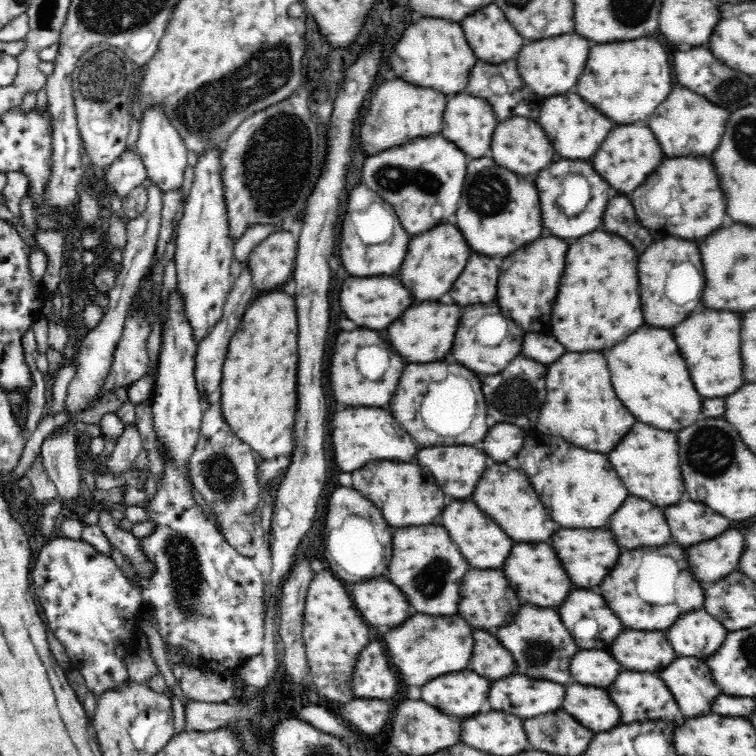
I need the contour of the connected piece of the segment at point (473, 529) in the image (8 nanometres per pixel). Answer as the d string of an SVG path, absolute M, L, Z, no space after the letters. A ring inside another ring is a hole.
M452 502L444 510L442 526L448 528L452 540L460 546L460 552L468 558L474 568L500 568L514 548L514 540L494 522L490 520L474 502Z

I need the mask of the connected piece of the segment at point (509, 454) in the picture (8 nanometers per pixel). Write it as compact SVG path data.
M493 423L488 436L484 438L481 446L488 456L498 462L516 458L524 446L524 438L529 431L508 423Z

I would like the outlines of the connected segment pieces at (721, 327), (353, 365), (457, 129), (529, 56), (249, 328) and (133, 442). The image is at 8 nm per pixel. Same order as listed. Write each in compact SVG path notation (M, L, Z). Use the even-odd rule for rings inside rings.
M704 308L700 312L692 312L682 324L674 328L674 338L684 354L690 370L692 380L696 382L696 390L700 390L706 398L724 398L744 386L744 372L742 372L742 316L732 310L712 310Z
M350 330L350 332L340 332L336 336L336 342L334 342L334 350L332 350L332 358L330 358L330 386L332 386L332 392L334 392L334 398L338 402L344 402L348 406L384 406L392 400L394 392L396 392L396 386L398 386L398 380L404 372L404 366L406 366L406 360L386 342L384 336L380 336L378 332L374 330ZM356 344L358 348L364 346L364 344L380 344L384 348L388 348L390 352L390 366L388 370L382 374L380 380L368 380L364 378L360 372L358 372L358 362L356 362Z
M456 94L447 102L446 114L444 114L442 134L452 138L456 144L470 158L478 158L484 155L492 156L492 136L495 134L499 118L494 112L494 107L488 99L472 94Z
M560 34L526 42L517 54L518 71L532 91L546 98L575 89L586 68L590 54L590 40L580 34Z
M278 288L276 292L269 290L265 295L254 298L249 306L250 308L246 310L246 314L240 322L240 330L230 339L227 356L223 364L223 377L220 384L222 413L224 413L226 422L232 427L232 431L236 431L236 434L240 435L252 447L252 450L264 460L277 458L280 455L290 456L292 450L294 450L294 442L296 442L296 410L298 410L298 386L296 386L296 380L298 380L298 330L294 328L294 326L298 326L296 300L294 300L294 295L287 294L281 288Z
M134 421L132 424L125 424L122 434L116 440L112 454L105 462L107 472L121 473L132 468L132 463L142 448L143 440L138 423Z

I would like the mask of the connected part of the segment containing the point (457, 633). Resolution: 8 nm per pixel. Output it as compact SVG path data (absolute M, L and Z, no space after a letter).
M414 614L408 622L404 622L404 626L384 634L384 642L388 646L388 654L394 654L392 662L400 668L404 682L416 686L422 686L440 674L468 668L474 656L474 628L456 615L436 618L428 614Z

